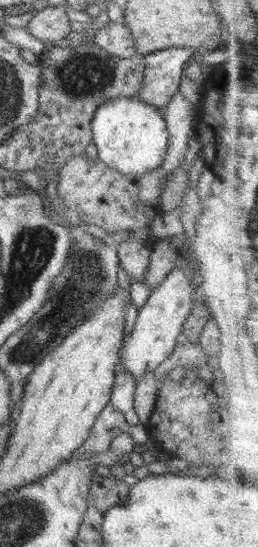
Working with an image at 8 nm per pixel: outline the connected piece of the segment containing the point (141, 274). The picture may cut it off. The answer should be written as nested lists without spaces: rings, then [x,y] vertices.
[[[126,239],[116,250],[119,266],[128,274],[132,283],[144,281],[148,272],[151,249],[145,243]]]

